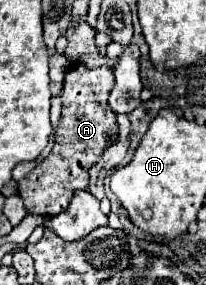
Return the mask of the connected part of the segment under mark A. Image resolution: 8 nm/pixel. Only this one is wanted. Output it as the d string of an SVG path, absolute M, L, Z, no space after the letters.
M74 64L66 72L62 90L62 114L54 134L54 146L44 162L18 182L18 194L24 200L28 214L56 216L68 206L74 190L84 190L88 186L90 166L96 164L102 150L108 148L118 134L116 114L108 108L108 94L112 86L114 74L108 66L90 70L84 64Z

